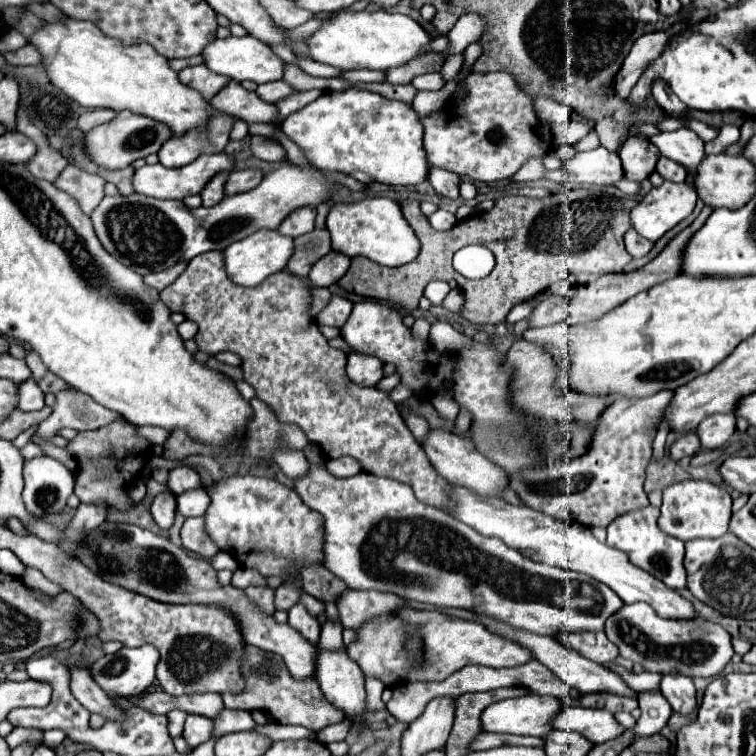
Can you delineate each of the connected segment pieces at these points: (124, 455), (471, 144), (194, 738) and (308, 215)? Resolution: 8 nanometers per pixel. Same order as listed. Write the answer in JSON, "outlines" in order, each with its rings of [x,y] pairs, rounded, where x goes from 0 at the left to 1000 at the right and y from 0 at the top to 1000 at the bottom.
{"outlines":[[[[155,554],[128,570],[104,573],[86,591],[86,597],[104,612],[99,626],[99,655],[107,665],[136,665],[155,676],[171,676],[179,668],[171,644],[187,626],[200,591],[202,586],[187,578],[181,565],[165,554]]],[[[655,94],[655,97],[620,97],[620,102],[615,104],[615,115],[618,115],[618,128],[615,131],[604,131],[602,126],[589,136],[589,142],[573,152],[557,155],[560,168],[562,168],[562,202],[570,218],[575,221],[589,221],[599,229],[604,229],[607,234],[623,235],[623,239],[638,239],[649,242],[679,234],[689,218],[710,205],[710,208],[721,208],[729,200],[729,173],[724,165],[718,165],[708,147],[705,147],[705,134],[684,115],[679,99],[668,97],[668,94]]],[[[247,946],[242,975],[245,975],[245,980],[253,991],[276,980],[279,967],[282,967],[282,954],[279,951],[271,951],[269,946]]],[[[401,274],[396,279],[388,279],[382,290],[377,290],[366,306],[388,316],[396,311],[403,311],[417,303],[417,282],[419,282],[417,274]]]]}

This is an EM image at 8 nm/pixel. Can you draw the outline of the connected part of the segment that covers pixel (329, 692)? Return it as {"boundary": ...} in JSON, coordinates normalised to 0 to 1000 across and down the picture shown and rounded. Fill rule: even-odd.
{"boundary":[[[419,856],[417,898],[435,930],[448,935],[467,956],[478,951],[483,940],[483,893],[456,858],[425,861]]]}

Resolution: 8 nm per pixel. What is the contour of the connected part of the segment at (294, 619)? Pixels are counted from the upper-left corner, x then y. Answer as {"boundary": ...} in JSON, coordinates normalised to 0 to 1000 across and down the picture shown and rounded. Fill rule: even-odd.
{"boundary":[[[393,798],[390,803],[382,806],[382,824],[385,824],[409,851],[419,851],[419,848],[422,848],[425,824],[422,824],[422,819],[414,819],[414,813],[409,813],[409,808],[403,808],[403,803],[398,803],[398,798]]]}

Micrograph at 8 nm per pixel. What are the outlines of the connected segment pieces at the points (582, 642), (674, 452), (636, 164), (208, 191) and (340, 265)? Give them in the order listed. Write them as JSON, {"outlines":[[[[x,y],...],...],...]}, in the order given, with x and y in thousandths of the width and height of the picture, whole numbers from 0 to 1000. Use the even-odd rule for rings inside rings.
{"outlines":[[[[769,835],[763,840],[739,840],[737,845],[755,861],[769,864],[787,877],[806,877],[819,866],[816,853],[803,845],[800,835]]],[[[909,573],[909,575],[903,575],[901,581],[896,581],[888,591],[885,591],[885,604],[890,607],[890,610],[898,610],[898,607],[903,607],[903,604],[909,604],[909,602],[919,602],[922,597],[925,597],[925,583],[922,583],[922,575],[919,573]]],[[[832,181],[819,202],[824,213],[824,231],[832,239],[853,239],[869,218],[872,200],[861,189],[853,187],[853,181]]],[[[290,229],[290,231],[284,231],[274,245],[271,245],[271,250],[266,253],[266,263],[269,263],[269,271],[271,274],[282,274],[282,271],[287,271],[295,261],[298,261],[298,253],[295,253],[295,247],[298,247],[298,237],[303,234],[303,229]]],[[[446,332],[433,335],[427,343],[422,343],[414,351],[414,356],[409,361],[411,377],[417,377],[417,380],[438,380],[440,374],[446,374],[459,361],[462,348],[464,348],[464,343],[446,335]]]]}

